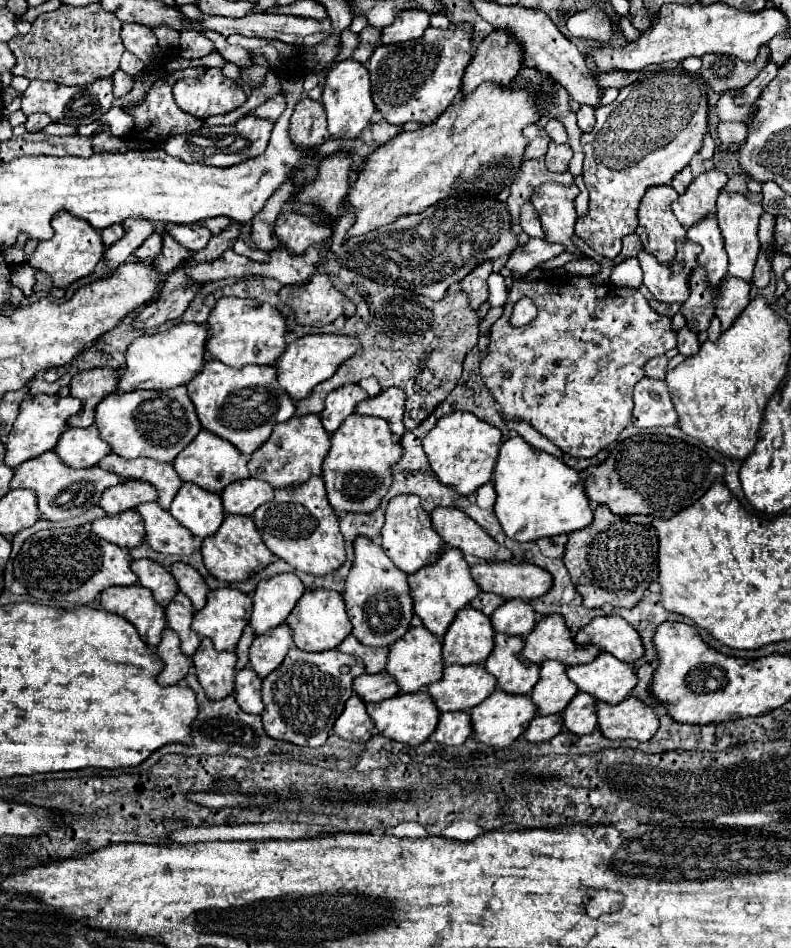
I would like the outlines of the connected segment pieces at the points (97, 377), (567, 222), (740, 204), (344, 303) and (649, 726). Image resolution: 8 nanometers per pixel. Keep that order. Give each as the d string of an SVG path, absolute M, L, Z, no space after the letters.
M89 369L83 373L77 373L71 379L71 395L77 397L83 407L79 413L69 417L71 427L89 427L95 423L95 407L97 403L117 391L119 371L115 369Z
M545 183L533 195L531 203L541 219L545 241L547 243L563 243L567 251L573 253L577 247L571 241L573 227L577 221L575 213L575 197L579 195L579 187L575 183L561 185L561 183Z
M721 191L719 199L717 199L717 219L719 219L719 227L725 239L725 251L729 255L729 269L727 273L731 277L739 277L745 281L751 281L753 275L753 267L755 267L755 259L759 253L759 237L757 237L757 227L759 227L759 217L763 215L763 207L761 203L753 203L749 201L747 195L741 193L733 193L733 191Z
M315 273L303 287L281 287L279 297L295 309L301 325L323 327L337 317L351 317L355 313L353 301L333 285L327 273Z
M627 697L619 705L597 701L597 717L607 739L649 741L659 729L657 713L637 697Z

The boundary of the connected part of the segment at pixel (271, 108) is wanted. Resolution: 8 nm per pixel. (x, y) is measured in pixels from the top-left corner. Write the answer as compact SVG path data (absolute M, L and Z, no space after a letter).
M275 95L275 97L267 99L267 103L255 107L253 109L253 115L263 117L263 119L271 119L271 121L277 121L283 111L285 111L285 99L283 99L283 95Z

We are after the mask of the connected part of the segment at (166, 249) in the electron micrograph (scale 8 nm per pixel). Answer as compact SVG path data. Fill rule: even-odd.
M165 231L161 233L161 237L163 237L163 249L161 249L161 253L157 255L157 269L161 271L161 273L171 273L181 261L185 261L189 255L191 255L191 251L189 249L185 249L183 245L179 245L175 239L169 239L169 237L165 237Z

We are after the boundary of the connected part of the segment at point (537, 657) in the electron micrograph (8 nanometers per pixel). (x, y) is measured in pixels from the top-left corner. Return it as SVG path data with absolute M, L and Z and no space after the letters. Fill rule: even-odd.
M555 613L537 621L535 629L525 637L523 653L537 665L547 659L557 659L571 667L577 663L591 663L591 659L597 657L599 647L575 643L563 617Z

